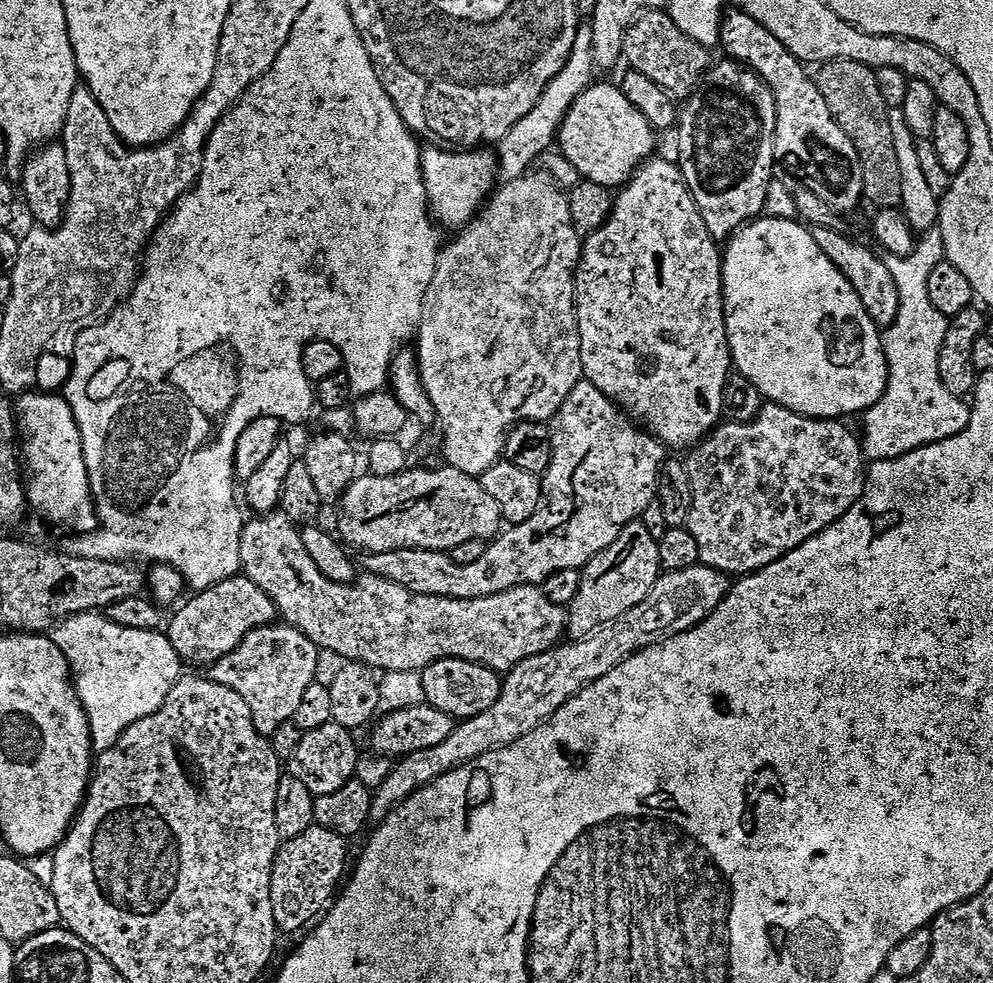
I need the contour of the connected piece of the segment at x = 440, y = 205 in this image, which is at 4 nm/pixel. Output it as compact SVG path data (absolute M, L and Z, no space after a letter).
M444 146L439 147L425 147L420 153L424 181L428 187L428 203L435 219L445 229L463 230L471 225L497 191L501 165L497 153L495 156L492 150L449 150Z

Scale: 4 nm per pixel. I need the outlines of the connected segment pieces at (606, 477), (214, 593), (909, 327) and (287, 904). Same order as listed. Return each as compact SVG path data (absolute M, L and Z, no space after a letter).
M587 378L581 380L570 394L570 398L556 413L554 439L554 458L546 473L550 491L544 503L534 514L534 518L511 525L507 529L509 532L501 531L489 543L486 554L482 554L478 562L459 564L447 552L403 548L369 555L367 571L390 582L398 582L398 586L406 586L414 594L473 600L493 596L511 588L540 586L559 571L583 569L599 552L609 548L622 534L624 527L640 518L653 500L657 499L660 477L666 463L666 448L651 432L633 423L619 404L615 404Z
M243 574L231 576L226 582L218 582L204 592L196 592L193 597L193 600L185 599L175 609L177 612L172 621L169 619L166 624L168 641L185 665L217 664L244 641L246 634L273 623L278 616L276 603Z
M938 228L926 232L918 247L908 256L889 255L885 261L894 278L900 296L900 308L895 322L885 329L883 335L884 352L888 362L888 388L883 398L865 413L866 428L862 431L861 448L865 457L872 462L878 460L896 460L926 445L936 444L946 438L954 437L966 430L972 421L972 409L969 401L956 396L948 390L941 380L940 354L949 332L951 321L929 299L929 282L935 267L945 263L946 237Z
M319 826L281 843L274 858L270 882L274 918L281 933L303 933L335 901L350 868L348 844L345 837Z

